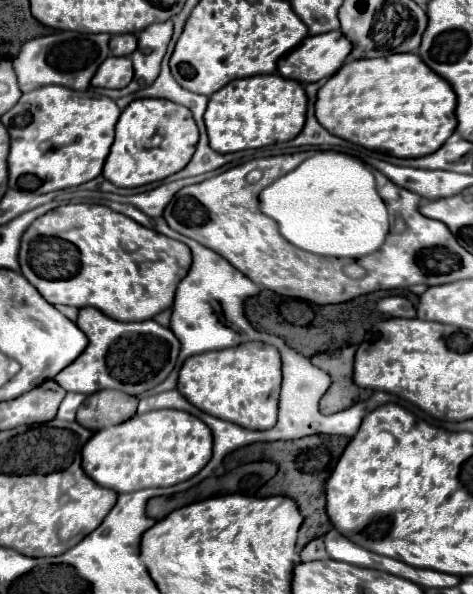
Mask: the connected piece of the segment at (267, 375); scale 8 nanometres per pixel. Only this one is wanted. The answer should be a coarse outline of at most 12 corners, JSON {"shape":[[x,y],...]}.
{"shape":[[280,352],[190,356],[178,390],[248,430],[276,424]]}

